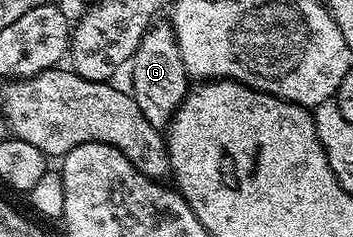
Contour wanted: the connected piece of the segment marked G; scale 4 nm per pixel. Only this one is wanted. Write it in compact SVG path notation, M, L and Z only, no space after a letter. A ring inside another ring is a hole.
M156 21L147 28L131 58L130 71L129 93L137 101L137 109L145 113L149 125L166 128L189 90L189 76L181 61L181 49L177 45L177 37L170 22Z

